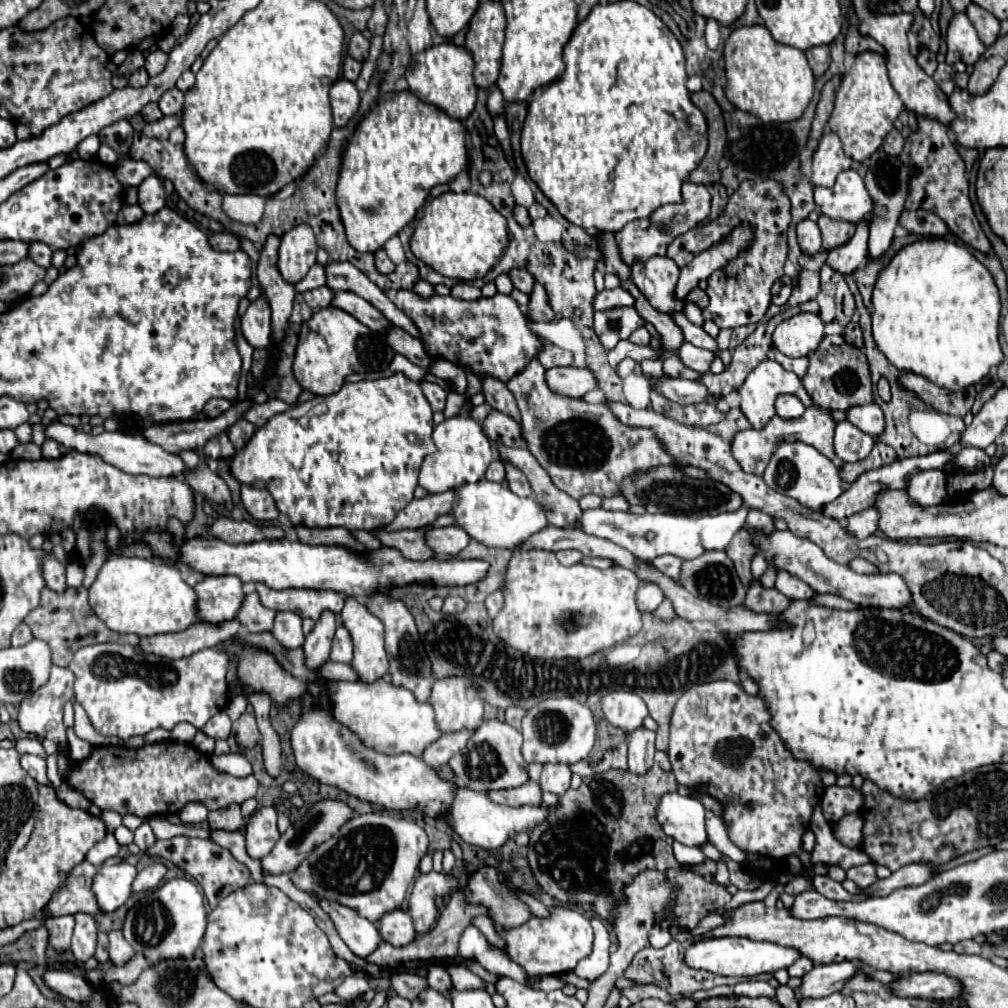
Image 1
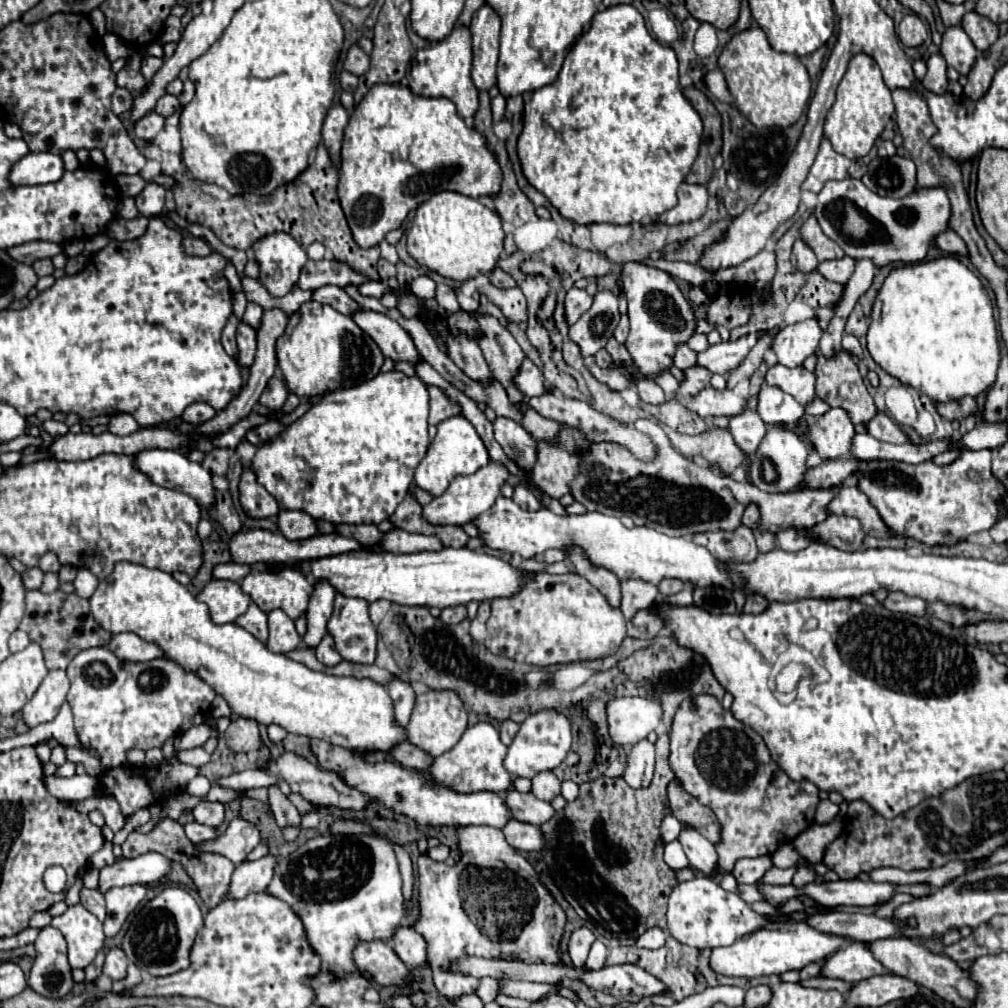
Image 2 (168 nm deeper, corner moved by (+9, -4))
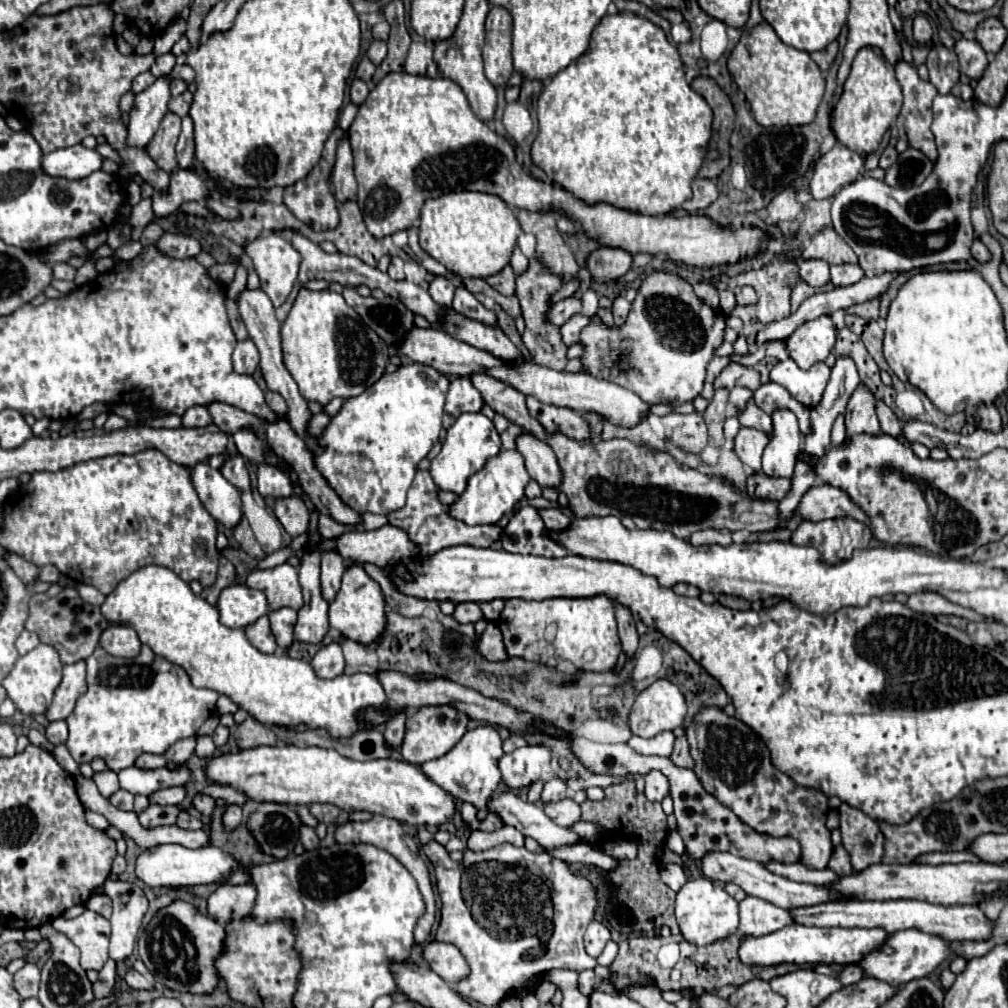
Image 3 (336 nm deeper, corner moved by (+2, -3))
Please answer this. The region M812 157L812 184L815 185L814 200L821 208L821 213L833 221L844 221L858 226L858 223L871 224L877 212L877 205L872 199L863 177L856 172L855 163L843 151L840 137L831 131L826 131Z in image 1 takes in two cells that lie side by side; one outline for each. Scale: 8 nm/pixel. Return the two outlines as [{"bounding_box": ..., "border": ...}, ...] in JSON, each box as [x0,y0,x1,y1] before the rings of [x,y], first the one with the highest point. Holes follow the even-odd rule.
[{"bounding_box":[812,131,854,187],"border":[[[826,131],[812,157],[812,184],[815,186],[832,187],[837,175],[854,167],[851,157],[843,151],[840,137],[831,131]]]},{"bounding_box":[814,167,877,226],"border":[[[856,167],[841,171],[832,187],[815,186],[814,200],[821,213],[833,221],[844,221],[858,226],[858,223],[871,224],[877,212],[863,177]]]}]

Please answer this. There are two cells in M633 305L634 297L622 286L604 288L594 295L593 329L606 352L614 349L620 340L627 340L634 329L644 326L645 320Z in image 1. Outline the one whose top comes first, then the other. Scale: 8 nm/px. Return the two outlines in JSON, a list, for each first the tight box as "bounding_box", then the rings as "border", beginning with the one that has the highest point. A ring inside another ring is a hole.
[{"bounding_box":[592,286,634,310],"border":[[[622,286],[614,289],[604,288],[602,291],[597,291],[592,303],[592,307],[595,310],[612,309],[612,307],[632,307],[633,305],[634,297]]]},{"bounding_box":[593,307,644,352],"border":[[[612,307],[612,309],[595,310],[593,329],[606,352],[616,347],[620,340],[627,340],[632,331],[644,326],[644,319],[632,307]]]}]

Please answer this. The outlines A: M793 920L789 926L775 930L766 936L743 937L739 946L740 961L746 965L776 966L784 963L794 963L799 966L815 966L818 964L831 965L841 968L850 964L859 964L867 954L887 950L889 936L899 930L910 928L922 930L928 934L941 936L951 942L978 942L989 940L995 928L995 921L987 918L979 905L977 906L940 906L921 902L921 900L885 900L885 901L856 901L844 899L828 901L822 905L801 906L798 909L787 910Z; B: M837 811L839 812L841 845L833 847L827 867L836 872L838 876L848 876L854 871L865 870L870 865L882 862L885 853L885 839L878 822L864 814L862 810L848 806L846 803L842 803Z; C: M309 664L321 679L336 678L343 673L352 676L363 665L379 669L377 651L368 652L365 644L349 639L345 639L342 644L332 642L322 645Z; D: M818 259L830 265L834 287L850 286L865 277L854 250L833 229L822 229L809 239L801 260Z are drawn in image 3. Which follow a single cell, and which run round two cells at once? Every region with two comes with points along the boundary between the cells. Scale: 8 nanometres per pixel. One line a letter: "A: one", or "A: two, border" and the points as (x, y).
A: two, border (793, 923), (815, 926), (882, 927), (890, 935)
B: two, border (841, 844), (849, 855), (849, 863), (854, 870)
C: two, border (341, 644), (341, 653), (344, 659), (343, 672)
D: two, border (830, 265), (840, 263), (855, 263), (858, 265)

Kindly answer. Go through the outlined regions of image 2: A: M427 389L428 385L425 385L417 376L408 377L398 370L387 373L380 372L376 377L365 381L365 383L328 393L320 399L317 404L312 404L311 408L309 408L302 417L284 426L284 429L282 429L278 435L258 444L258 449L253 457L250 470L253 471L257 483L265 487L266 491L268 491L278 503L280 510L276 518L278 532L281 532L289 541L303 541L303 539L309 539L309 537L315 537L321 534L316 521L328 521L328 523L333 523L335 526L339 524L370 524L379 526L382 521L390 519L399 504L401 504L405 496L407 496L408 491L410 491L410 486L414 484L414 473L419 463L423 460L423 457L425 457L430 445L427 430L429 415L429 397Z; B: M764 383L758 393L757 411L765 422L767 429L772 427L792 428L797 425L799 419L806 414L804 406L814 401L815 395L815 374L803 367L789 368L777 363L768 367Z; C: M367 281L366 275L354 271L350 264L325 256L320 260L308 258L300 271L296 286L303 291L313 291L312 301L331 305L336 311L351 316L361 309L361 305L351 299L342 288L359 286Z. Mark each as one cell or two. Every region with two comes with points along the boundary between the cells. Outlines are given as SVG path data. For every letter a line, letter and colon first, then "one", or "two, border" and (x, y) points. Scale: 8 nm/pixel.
A: two, border (280, 511), (302, 510), (316, 520)
B: two, border (765, 382), (784, 390), (804, 405)
C: two, border (342, 287), (335, 284), (326, 284), (313, 291)

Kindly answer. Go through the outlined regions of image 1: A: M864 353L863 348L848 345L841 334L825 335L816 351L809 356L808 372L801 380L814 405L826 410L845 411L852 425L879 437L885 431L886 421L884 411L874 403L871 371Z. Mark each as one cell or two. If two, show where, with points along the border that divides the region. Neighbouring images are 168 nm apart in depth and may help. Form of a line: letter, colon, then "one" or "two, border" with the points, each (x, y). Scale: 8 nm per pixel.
A: two, border (873, 402), (866, 405), (852, 406), (846, 412)

